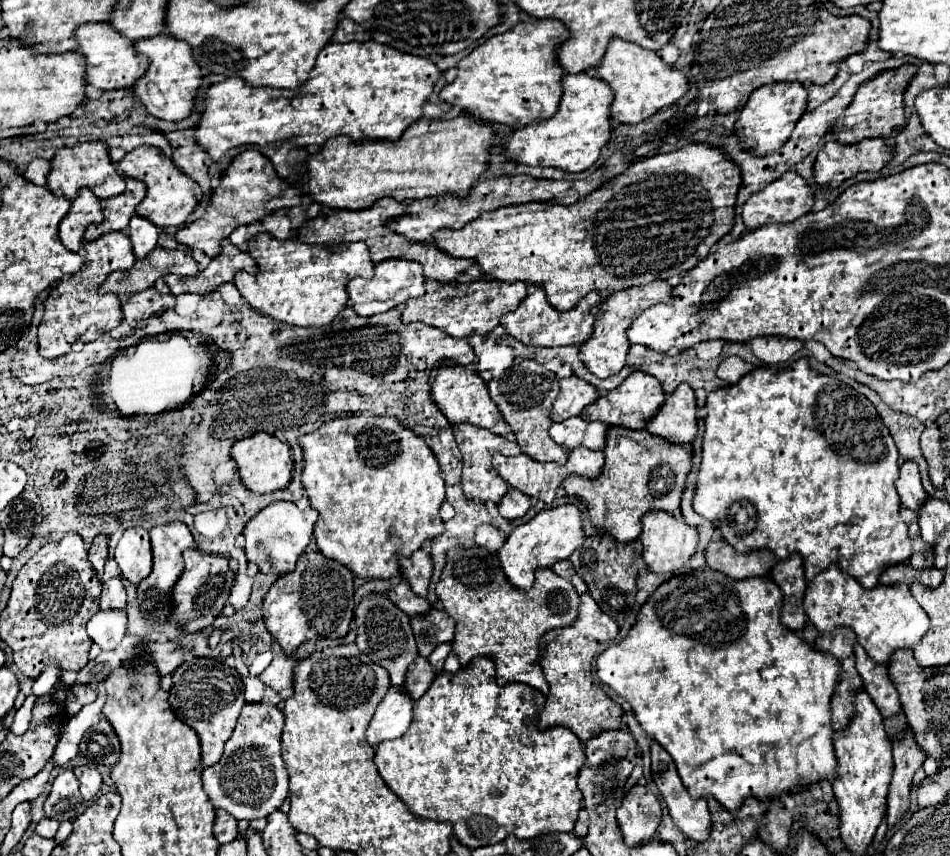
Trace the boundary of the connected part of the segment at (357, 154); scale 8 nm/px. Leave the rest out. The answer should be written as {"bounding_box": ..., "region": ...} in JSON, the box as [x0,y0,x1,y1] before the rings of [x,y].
{"bounding_box":[308,115,492,209],"region":[[[468,115],[446,121],[418,119],[398,141],[350,141],[344,135],[324,143],[320,153],[308,157],[310,195],[334,209],[366,209],[376,199],[424,199],[452,191],[466,195],[486,171],[492,129]]]}

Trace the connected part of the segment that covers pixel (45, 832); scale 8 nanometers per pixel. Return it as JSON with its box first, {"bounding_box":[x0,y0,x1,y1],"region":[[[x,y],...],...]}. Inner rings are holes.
{"bounding_box":[34,817,58,839],"region":[[[44,817],[42,821],[38,821],[38,825],[36,825],[36,829],[34,829],[34,831],[36,831],[40,837],[54,839],[54,835],[56,835],[56,829],[58,829],[58,823],[54,823],[52,819]]]}

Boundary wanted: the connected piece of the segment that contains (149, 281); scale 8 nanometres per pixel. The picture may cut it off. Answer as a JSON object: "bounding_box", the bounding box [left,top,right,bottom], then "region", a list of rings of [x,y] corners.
{"bounding_box":[100,247,198,293],"region":[[[156,247],[144,259],[136,259],[134,267],[128,271],[114,271],[100,285],[102,293],[136,293],[152,287],[156,279],[176,273],[192,277],[198,273],[198,263],[186,249],[162,249]]]}

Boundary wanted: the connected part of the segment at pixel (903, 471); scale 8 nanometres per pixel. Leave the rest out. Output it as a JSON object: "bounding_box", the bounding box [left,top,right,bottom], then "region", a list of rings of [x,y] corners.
{"bounding_box":[896,461,926,511],"region":[[[906,461],[900,467],[900,479],[896,481],[896,489],[898,489],[898,495],[902,499],[902,505],[908,507],[910,511],[920,511],[924,507],[926,491],[922,489],[916,463]]]}

